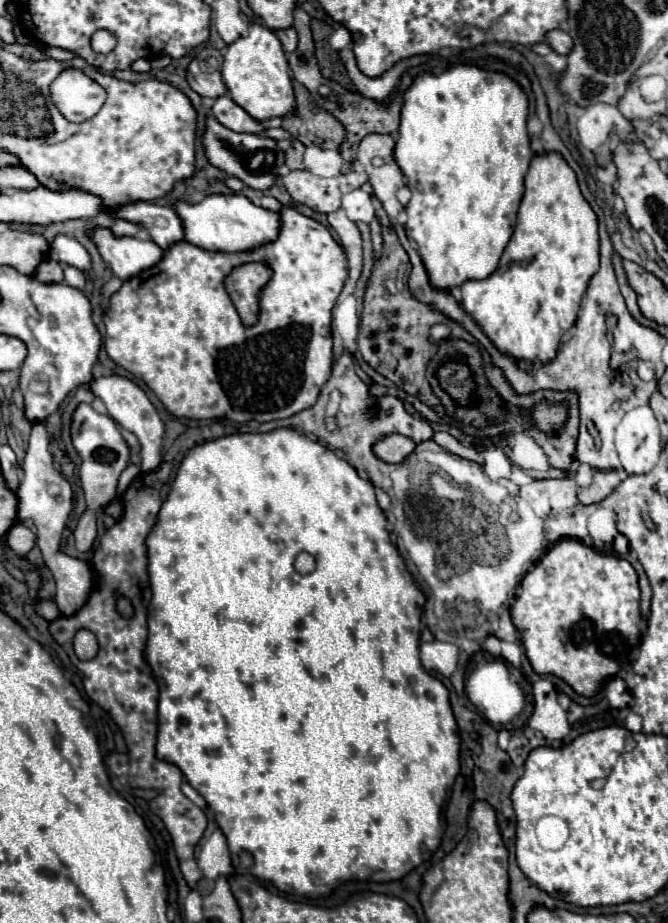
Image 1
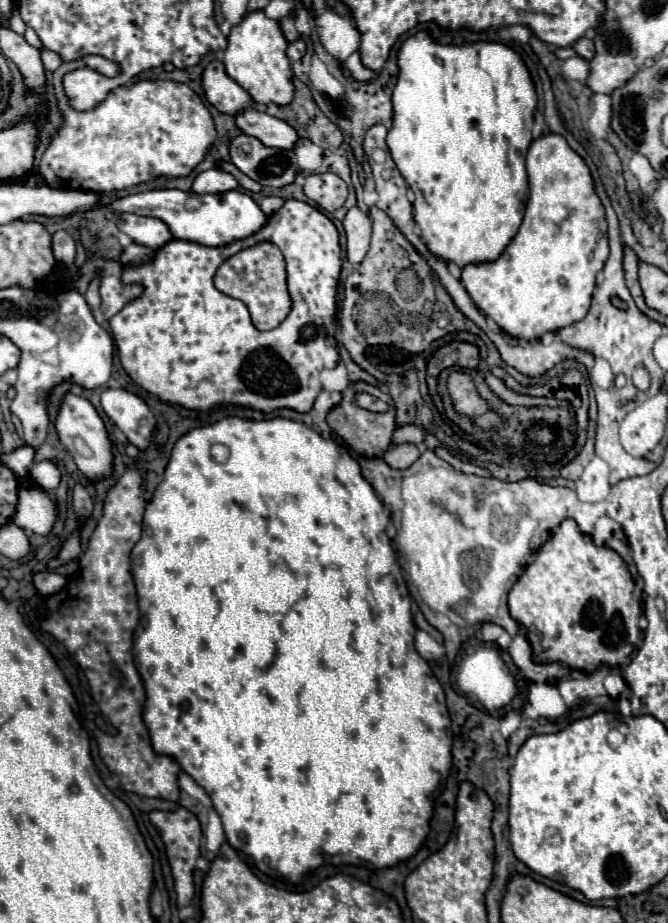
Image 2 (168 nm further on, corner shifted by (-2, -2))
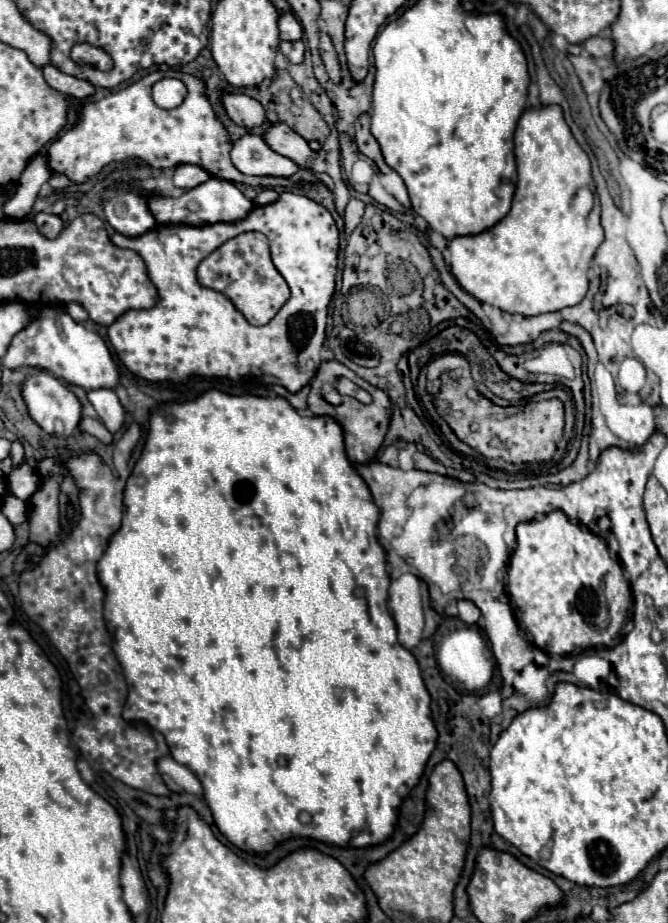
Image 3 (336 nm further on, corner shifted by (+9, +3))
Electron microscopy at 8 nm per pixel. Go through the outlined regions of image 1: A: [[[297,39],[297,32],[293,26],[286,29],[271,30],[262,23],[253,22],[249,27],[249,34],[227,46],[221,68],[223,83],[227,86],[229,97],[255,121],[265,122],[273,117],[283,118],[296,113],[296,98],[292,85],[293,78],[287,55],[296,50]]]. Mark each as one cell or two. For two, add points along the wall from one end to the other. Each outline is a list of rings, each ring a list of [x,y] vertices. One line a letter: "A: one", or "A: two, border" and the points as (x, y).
A: two, border (273, 30), (272, 32), (287, 54)

